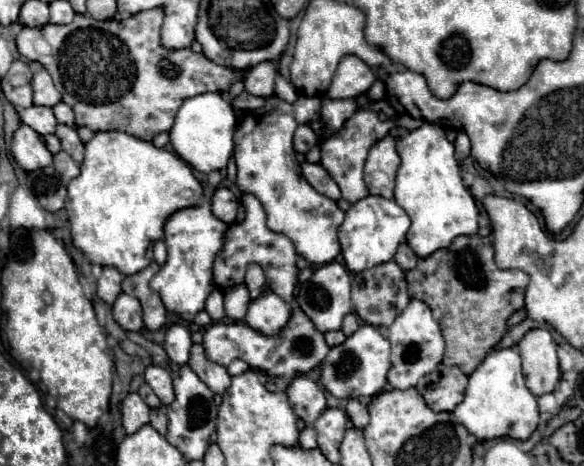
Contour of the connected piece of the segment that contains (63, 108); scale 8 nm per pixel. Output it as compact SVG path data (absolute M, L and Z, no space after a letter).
M58 102L58 106L54 106L54 116L60 124L66 124L70 128L74 128L74 112L70 106L66 106L64 102Z

